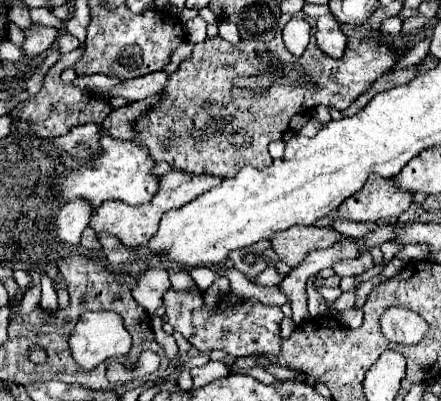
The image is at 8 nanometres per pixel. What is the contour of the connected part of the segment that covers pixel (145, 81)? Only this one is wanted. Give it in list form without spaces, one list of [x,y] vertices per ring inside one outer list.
[[[158,70],[158,72],[152,72],[148,76],[142,76],[142,78],[132,78],[132,80],[124,80],[122,86],[114,88],[110,92],[110,96],[124,96],[128,98],[130,102],[134,100],[142,100],[146,96],[152,96],[152,94],[158,94],[166,88],[166,82],[168,82],[170,74],[164,72],[164,70]]]

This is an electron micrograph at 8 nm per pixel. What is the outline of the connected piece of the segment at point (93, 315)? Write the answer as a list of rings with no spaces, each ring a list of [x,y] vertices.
[[[84,312],[70,336],[70,348],[76,362],[86,370],[96,368],[98,364],[106,362],[108,358],[128,356],[130,352],[130,338],[122,324],[122,318],[116,312]]]

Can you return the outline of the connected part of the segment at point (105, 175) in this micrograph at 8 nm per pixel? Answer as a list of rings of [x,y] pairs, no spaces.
[[[104,136],[100,144],[100,156],[92,160],[88,166],[82,166],[80,170],[68,174],[56,188],[56,194],[64,202],[74,198],[86,198],[94,208],[98,208],[98,204],[104,200],[120,200],[130,206],[148,204],[160,186],[158,176],[154,176],[156,162],[152,160],[150,150],[138,146],[134,140],[116,140],[110,136]]]

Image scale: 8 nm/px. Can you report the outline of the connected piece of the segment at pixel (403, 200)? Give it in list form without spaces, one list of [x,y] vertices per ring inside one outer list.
[[[368,176],[364,188],[352,196],[352,200],[344,200],[338,208],[338,216],[354,222],[376,222],[380,218],[400,216],[412,204],[414,194],[402,190],[390,178]]]

